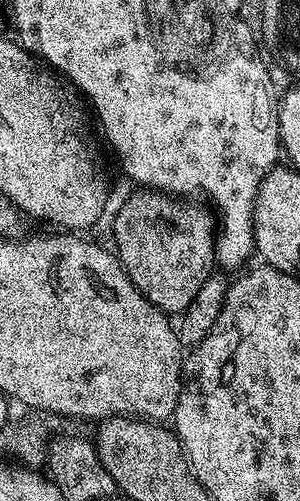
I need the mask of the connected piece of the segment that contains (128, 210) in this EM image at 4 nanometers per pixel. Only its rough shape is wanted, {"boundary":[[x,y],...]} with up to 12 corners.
{"boundary":[[157,191],[114,217],[128,279],[181,315],[215,272],[216,217]]}

